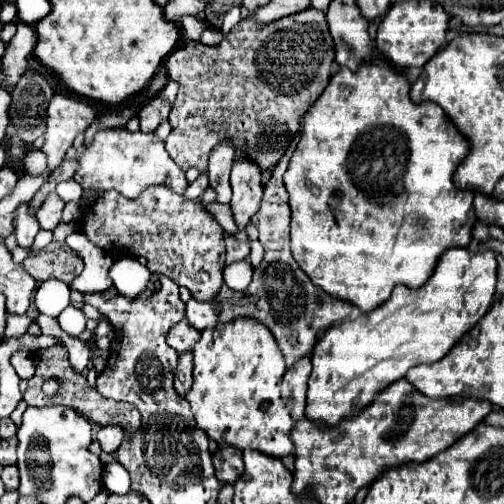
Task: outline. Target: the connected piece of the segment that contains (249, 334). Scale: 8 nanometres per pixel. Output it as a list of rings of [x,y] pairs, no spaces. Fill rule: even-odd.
[[[237,317],[221,323],[213,329],[203,329],[201,339],[193,349],[193,387],[187,393],[191,411],[199,429],[203,429],[219,445],[233,445],[237,449],[257,449],[273,457],[285,457],[293,453],[293,419],[291,407],[281,397],[281,377],[285,373],[285,359],[275,343],[275,337],[265,323],[253,317]]]

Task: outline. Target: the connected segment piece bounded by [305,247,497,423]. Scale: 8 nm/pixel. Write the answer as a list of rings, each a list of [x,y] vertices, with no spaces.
[[[451,247],[439,257],[433,275],[423,287],[411,289],[407,285],[397,285],[391,297],[373,311],[361,313],[353,321],[343,321],[327,329],[311,353],[313,371],[309,377],[305,415],[311,415],[315,423],[339,423],[339,419],[355,415],[355,411],[361,411],[367,403],[371,403],[375,393],[379,393],[389,383],[401,379],[411,367],[419,363],[439,361],[461,339],[461,335],[469,331],[469,327],[475,325],[489,311],[495,297],[495,285],[497,285],[495,251],[471,253],[469,247]]]

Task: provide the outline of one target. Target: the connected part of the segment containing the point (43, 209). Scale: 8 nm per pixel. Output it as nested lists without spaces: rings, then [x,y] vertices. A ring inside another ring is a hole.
[[[49,193],[47,199],[43,201],[43,205],[37,209],[37,219],[41,229],[55,229],[59,225],[61,219],[61,211],[63,211],[65,203],[57,197],[57,193]]]

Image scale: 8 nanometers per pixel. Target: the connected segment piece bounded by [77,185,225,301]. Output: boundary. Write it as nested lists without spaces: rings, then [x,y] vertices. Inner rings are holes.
[[[153,185],[147,187],[137,199],[127,199],[119,191],[103,191],[101,197],[85,207],[83,223],[77,225],[91,243],[99,245],[109,255],[129,255],[129,257],[145,257],[147,267],[151,273],[161,273],[173,279],[181,287],[189,287],[193,299],[197,301],[211,301],[215,291],[219,291],[219,283],[223,283],[223,267],[225,267],[225,239],[223,229],[215,221],[203,201],[187,199],[185,195],[175,193],[169,185]]]

